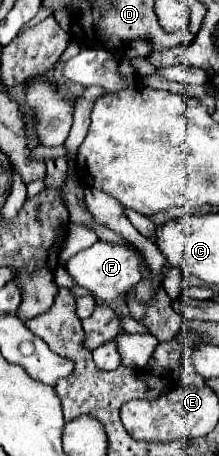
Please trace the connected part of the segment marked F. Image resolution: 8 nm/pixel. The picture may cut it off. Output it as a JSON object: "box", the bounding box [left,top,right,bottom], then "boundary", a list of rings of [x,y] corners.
{"box":[65,242,141,302],"boundary":[[[95,242],[91,248],[81,250],[77,256],[73,256],[67,262],[65,270],[77,286],[83,286],[97,300],[109,302],[109,300],[115,300],[115,298],[127,294],[139,282],[139,278],[141,278],[139,258],[141,258],[141,254],[135,248],[117,246],[117,244],[109,244],[109,242]]]}

